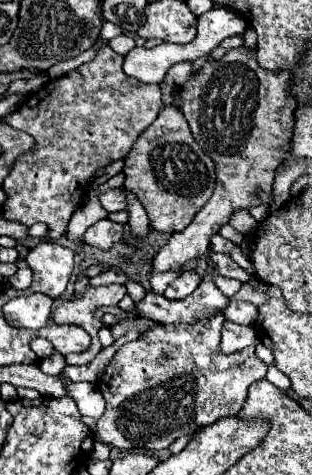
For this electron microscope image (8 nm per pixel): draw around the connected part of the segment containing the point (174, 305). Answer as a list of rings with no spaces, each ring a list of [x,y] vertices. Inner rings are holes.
[[[206,274],[200,286],[184,300],[166,300],[152,290],[146,294],[142,302],[136,304],[140,316],[150,320],[168,324],[168,322],[182,322],[182,324],[196,324],[214,312],[224,312],[228,308],[228,298],[214,286],[210,276]]]

